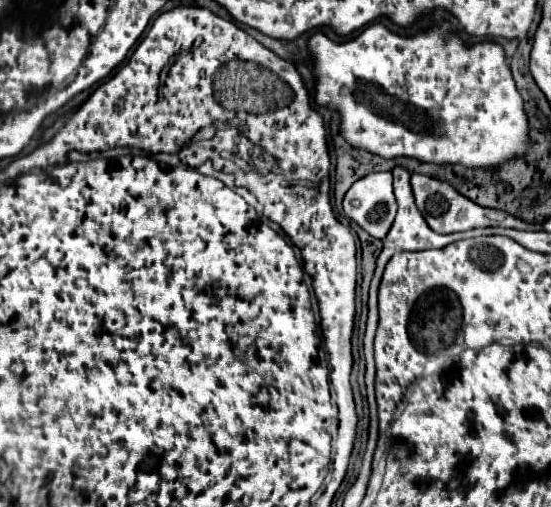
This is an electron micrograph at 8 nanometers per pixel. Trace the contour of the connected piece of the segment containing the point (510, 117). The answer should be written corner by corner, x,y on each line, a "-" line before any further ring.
372,23
356,39
346,41
346,43
334,43
324,33
316,33
316,35
310,37
308,47
310,47
310,51
314,55
314,61
316,61
316,65
314,65
314,69
316,69
316,101
320,105
336,105
336,109
342,115
342,121
340,121
342,135
348,139
348,143
352,143
356,147
364,147
370,153
376,153
384,159
414,157
418,161
428,161
428,163
462,163
466,167
496,167
496,165
500,165
500,163
504,163
512,157
522,157
524,151
526,151
526,145
528,145
528,119
526,119
526,113
524,113
524,103
522,103
520,93
516,91
510,67
506,65
504,49
498,43
476,43
472,47
466,47
448,23
440,23
438,27
434,27
426,33
417,33
413,36
400,36
388,31
382,23

